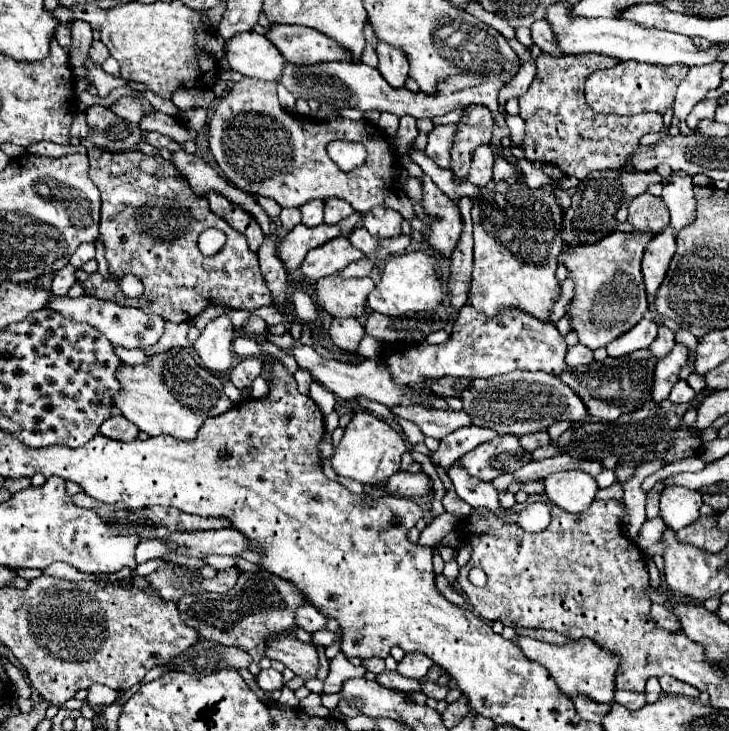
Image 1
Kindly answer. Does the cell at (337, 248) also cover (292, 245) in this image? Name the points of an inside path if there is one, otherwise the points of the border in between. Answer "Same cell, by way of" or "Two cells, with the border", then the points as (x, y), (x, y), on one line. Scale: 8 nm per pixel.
Two cells, with the border (300, 268), (305, 256), (308, 256), (310, 251), (320, 248), (329, 240), (333, 240), (333, 238), (349, 237)

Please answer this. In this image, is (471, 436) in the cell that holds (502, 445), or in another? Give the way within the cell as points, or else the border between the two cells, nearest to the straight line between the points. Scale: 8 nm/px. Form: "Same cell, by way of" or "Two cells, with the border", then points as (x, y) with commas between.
Two cells, with the border (460, 460), (467, 452), (476, 448), (479, 444), (484, 444), (486, 441), (493, 440), (493, 438), (500, 435)

